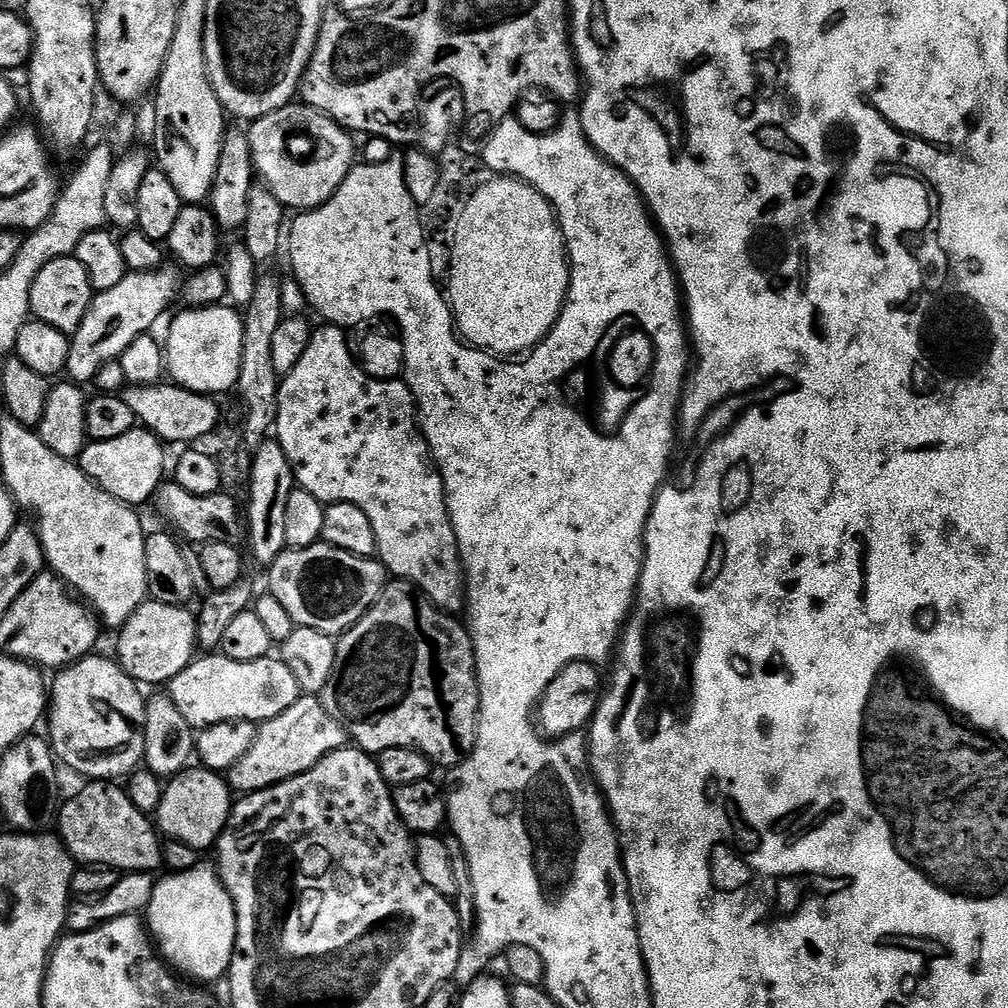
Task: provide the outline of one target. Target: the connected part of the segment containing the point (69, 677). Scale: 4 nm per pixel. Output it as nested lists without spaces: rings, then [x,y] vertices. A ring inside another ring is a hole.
[[[93,654],[55,673],[46,713],[47,739],[59,763],[92,782],[116,782],[141,767],[146,696],[115,659]]]

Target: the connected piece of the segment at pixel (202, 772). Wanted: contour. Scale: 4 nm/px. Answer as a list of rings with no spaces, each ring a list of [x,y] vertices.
[[[192,766],[164,784],[162,802],[154,814],[154,820],[167,839],[169,836],[188,848],[212,850],[228,825],[233,803],[234,793],[221,773],[212,772],[203,766]]]

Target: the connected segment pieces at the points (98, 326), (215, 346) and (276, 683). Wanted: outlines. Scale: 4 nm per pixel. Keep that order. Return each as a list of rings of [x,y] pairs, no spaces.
[[[161,266],[155,272],[129,272],[114,290],[95,293],[90,310],[86,310],[86,318],[82,318],[82,326],[70,336],[72,349],[66,369],[67,379],[73,384],[91,385],[103,364],[119,361],[130,342],[153,331],[152,327],[171,306],[175,296],[177,299],[178,280],[176,284],[176,276],[168,266]]]
[[[235,307],[180,310],[168,328],[168,344],[166,340],[166,372],[171,383],[191,392],[201,392],[203,396],[231,393],[242,366],[243,337],[244,317]]]
[[[222,654],[202,656],[193,659],[192,663],[186,666],[186,670],[182,670],[182,674],[175,676],[166,685],[166,695],[174,702],[174,706],[178,706],[182,718],[190,722],[193,730],[203,730],[222,722],[263,722],[270,718],[278,718],[282,710],[294,706],[294,702],[302,695],[298,678],[290,674],[290,666],[286,666],[286,662],[282,662],[275,655],[269,654],[254,662],[234,662],[234,658],[226,658]]]

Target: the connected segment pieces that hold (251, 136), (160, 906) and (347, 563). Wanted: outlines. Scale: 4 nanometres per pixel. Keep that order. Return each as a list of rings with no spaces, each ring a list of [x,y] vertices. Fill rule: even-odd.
[[[293,102],[285,106],[282,110],[274,110],[266,114],[260,120],[251,121],[247,129],[248,145],[252,151],[252,167],[255,175],[262,179],[263,187],[278,198],[278,202],[284,205],[285,209],[292,210],[311,210],[322,206],[342,186],[342,182],[350,174],[354,167],[354,161],[357,159],[358,152],[352,149],[353,137],[347,128],[343,128],[338,122],[334,122],[325,112],[319,112],[317,108],[312,108],[303,102]],[[292,136],[309,136],[316,143],[316,149],[312,152],[309,160],[295,160],[288,153],[288,143],[291,142]]]
[[[196,864],[173,876],[161,875],[146,909],[146,927],[159,955],[192,982],[225,979],[236,949],[234,902],[220,881],[219,871],[208,864]]]
[[[323,542],[309,548],[289,548],[267,569],[271,596],[286,608],[296,626],[322,630],[328,636],[339,637],[353,628],[376,604],[386,583],[386,569],[379,559],[355,556]]]

